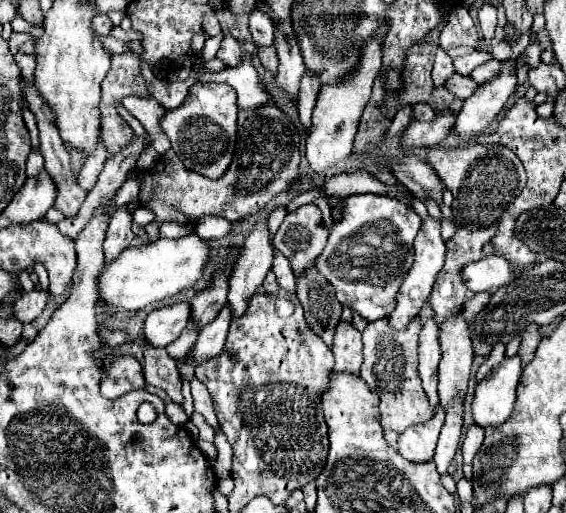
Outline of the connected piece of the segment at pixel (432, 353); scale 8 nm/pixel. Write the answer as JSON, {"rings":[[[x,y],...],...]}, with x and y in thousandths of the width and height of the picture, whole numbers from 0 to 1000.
{"rings":[[[756,624],[742,647],[742,737],[746,737],[746,756],[760,780],[763,799],[774,799],[774,768],[770,768],[770,721],[774,721],[774,702],[777,702],[777,667],[774,667],[774,635],[767,624]]]}

